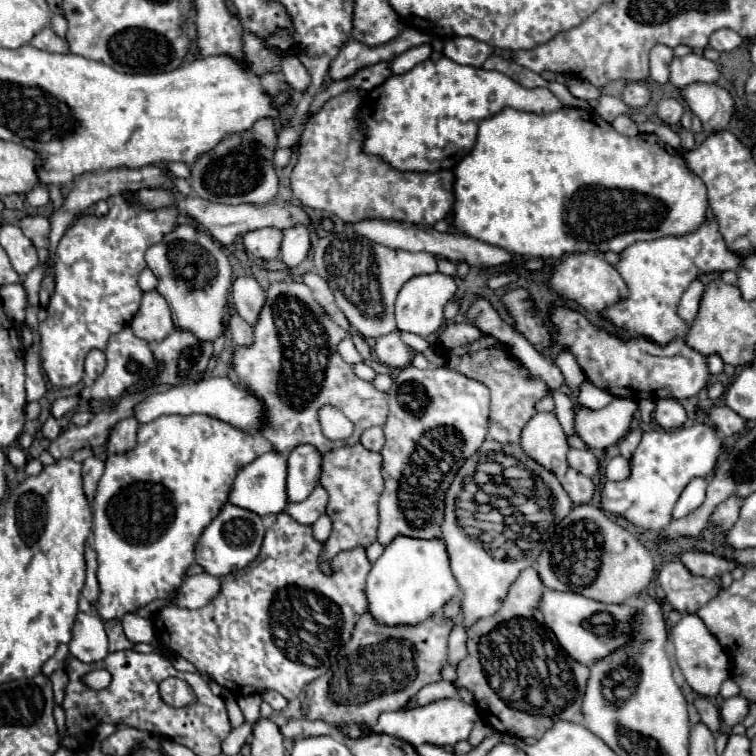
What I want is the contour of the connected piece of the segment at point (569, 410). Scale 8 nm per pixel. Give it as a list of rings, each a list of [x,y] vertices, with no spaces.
[[[559,390],[553,392],[553,400],[555,400],[555,414],[557,414],[563,430],[569,436],[577,436],[577,432],[575,432],[575,406],[573,406],[573,400],[567,394],[559,392]]]

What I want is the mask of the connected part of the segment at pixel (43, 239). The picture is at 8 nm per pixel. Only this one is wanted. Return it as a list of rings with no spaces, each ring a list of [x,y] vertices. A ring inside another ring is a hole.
[[[25,216],[19,222],[19,228],[35,244],[37,254],[39,254],[39,262],[45,262],[45,258],[49,256],[49,252],[47,252],[47,246],[49,246],[49,220],[45,216]]]

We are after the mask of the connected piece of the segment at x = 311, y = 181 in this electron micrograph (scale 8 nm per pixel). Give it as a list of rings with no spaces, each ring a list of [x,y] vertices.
[[[359,88],[333,96],[325,106],[307,118],[299,140],[299,158],[291,172],[293,196],[309,208],[327,210],[343,222],[365,218],[405,220],[433,226],[449,216],[455,204],[453,170],[439,172],[401,172],[379,156],[363,152],[365,132],[361,130],[359,106],[365,94]]]

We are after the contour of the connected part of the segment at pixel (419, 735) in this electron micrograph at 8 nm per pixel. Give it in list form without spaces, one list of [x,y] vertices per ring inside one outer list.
[[[443,698],[435,700],[427,706],[405,708],[397,712],[383,712],[373,726],[373,732],[389,734],[401,738],[415,748],[421,744],[435,744],[435,746],[455,746],[459,740],[467,740],[473,724],[479,720],[479,710],[471,704],[465,704],[461,698]]]

